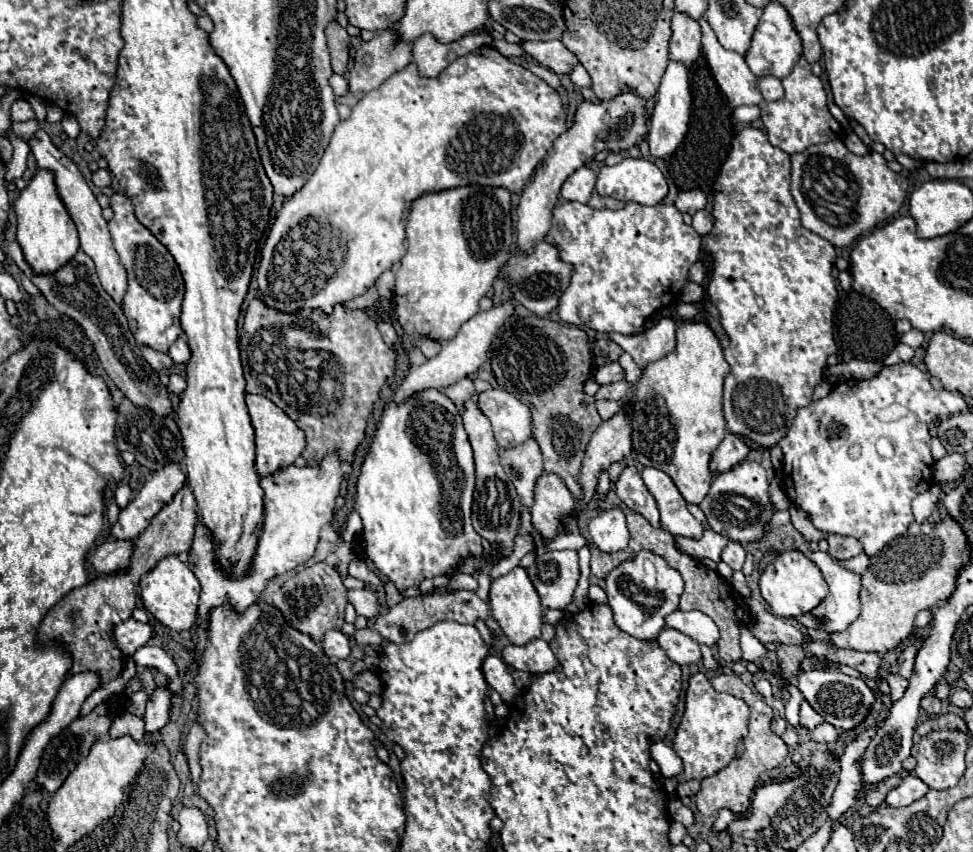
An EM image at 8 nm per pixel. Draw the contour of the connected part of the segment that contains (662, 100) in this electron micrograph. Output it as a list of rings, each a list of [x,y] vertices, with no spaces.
[[[669,62],[665,68],[665,74],[661,78],[659,84],[659,92],[657,92],[657,104],[651,116],[651,124],[649,124],[649,152],[653,158],[669,158],[675,148],[681,144],[687,126],[689,126],[689,108],[691,108],[691,94],[689,94],[689,74],[687,68],[679,62]]]

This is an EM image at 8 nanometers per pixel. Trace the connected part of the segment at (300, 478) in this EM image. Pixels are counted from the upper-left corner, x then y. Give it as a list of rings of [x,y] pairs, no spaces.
[[[325,456],[321,466],[305,466],[299,468],[295,464],[289,464],[285,468],[279,468],[277,472],[263,476],[261,488],[265,492],[263,504],[265,504],[265,520],[261,526],[257,550],[251,560],[251,568],[241,576],[233,578],[223,574],[223,568],[217,562],[215,556],[215,538],[211,530],[203,524],[201,518],[197,518],[195,524],[195,538],[193,546],[187,552],[187,564],[189,570],[197,576],[201,582],[201,600],[199,600],[199,610],[197,610],[197,622],[195,630],[209,630],[209,614],[213,608],[227,604],[235,614],[243,614],[251,604],[257,602],[261,592],[267,588],[269,580],[275,576],[281,576],[295,566],[305,564],[319,542],[319,530],[323,524],[331,522],[333,518],[333,506],[335,498],[339,496],[339,484],[343,480],[341,464],[337,456]]]

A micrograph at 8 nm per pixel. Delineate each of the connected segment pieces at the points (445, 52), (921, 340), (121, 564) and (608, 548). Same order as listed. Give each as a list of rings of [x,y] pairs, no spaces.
[[[485,32],[467,34],[453,44],[441,44],[433,40],[433,36],[423,34],[413,42],[411,54],[413,54],[413,62],[417,64],[419,76],[431,78],[431,76],[437,76],[441,70],[445,70],[453,60],[489,44],[491,44],[491,36]]]
[[[909,330],[907,334],[901,336],[901,342],[907,344],[907,346],[911,346],[911,348],[919,348],[919,346],[925,344],[925,334],[919,332],[919,330]]]
[[[107,540],[93,550],[93,554],[89,556],[89,562],[97,572],[111,574],[111,572],[117,572],[117,570],[123,570],[129,566],[131,552],[133,552],[131,542]]]
[[[619,506],[599,512],[589,522],[589,534],[593,544],[603,552],[617,552],[629,542],[629,532],[625,526],[625,514]]]

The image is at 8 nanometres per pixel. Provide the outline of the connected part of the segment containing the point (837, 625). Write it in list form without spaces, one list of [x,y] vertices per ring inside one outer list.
[[[811,550],[807,552],[807,558],[813,560],[817,564],[817,568],[821,570],[827,586],[829,586],[829,596],[813,610],[813,612],[807,612],[805,616],[801,616],[801,624],[805,624],[809,630],[819,630],[819,632],[841,632],[845,630],[857,616],[859,616],[859,590],[861,590],[861,576],[857,572],[851,572],[847,568],[843,568],[841,564],[833,562],[831,556],[827,552],[821,552],[821,550]]]

